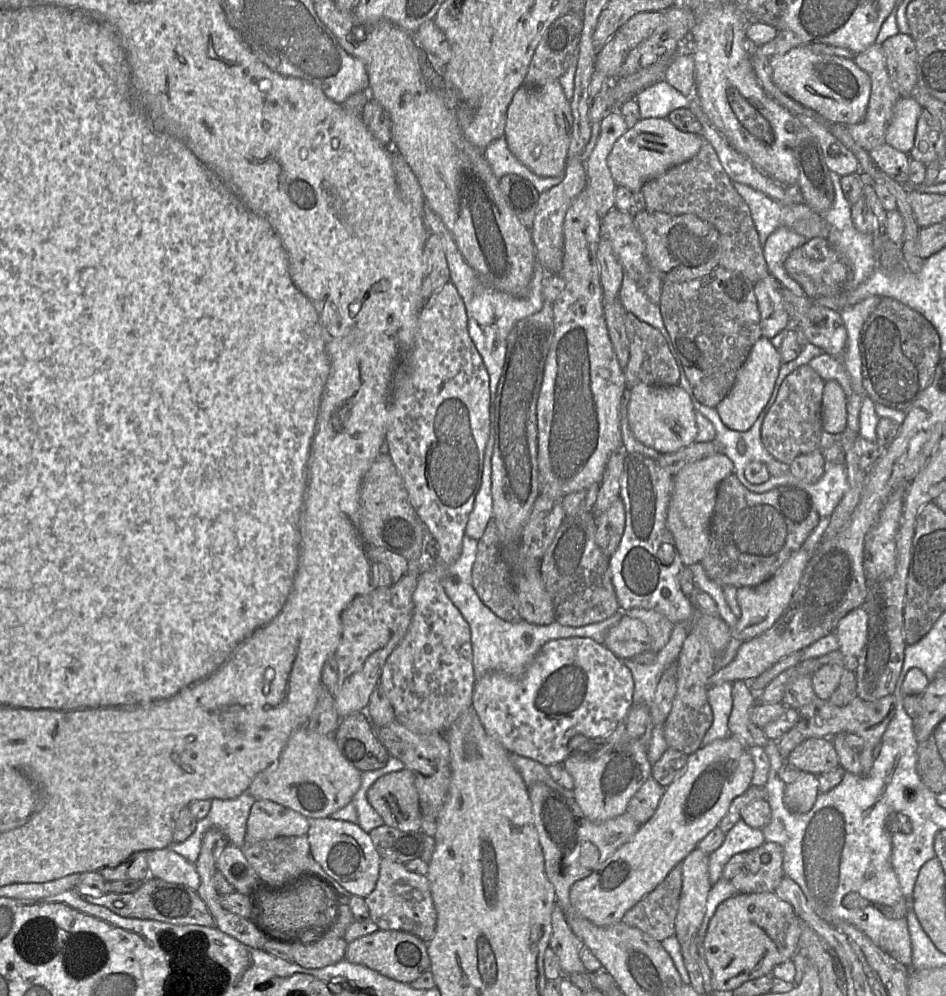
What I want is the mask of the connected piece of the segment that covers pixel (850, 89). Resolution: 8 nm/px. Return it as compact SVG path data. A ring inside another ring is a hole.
M800 45L783 55L769 58L769 62L773 82L779 89L827 120L852 125L864 119L871 94L871 79L854 60L815 53Z

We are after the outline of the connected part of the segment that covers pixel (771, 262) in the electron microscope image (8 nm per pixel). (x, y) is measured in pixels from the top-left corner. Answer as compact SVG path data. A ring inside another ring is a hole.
M788 227L776 229L762 247L764 259L770 274L775 277L781 286L794 295L804 297L805 292L786 272L784 262L789 254L797 247L803 245L807 239Z

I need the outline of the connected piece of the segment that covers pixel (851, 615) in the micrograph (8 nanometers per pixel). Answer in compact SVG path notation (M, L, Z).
M863 608L849 612L838 623L834 633L839 642L839 651L846 656L857 657L866 642L868 615Z

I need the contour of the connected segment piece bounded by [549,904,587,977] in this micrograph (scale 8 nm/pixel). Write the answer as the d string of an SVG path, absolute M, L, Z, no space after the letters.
M558 904L553 909L551 924L552 933L549 948L559 959L563 977L568 977L573 973L587 972L580 957L585 946L571 930L564 912Z

